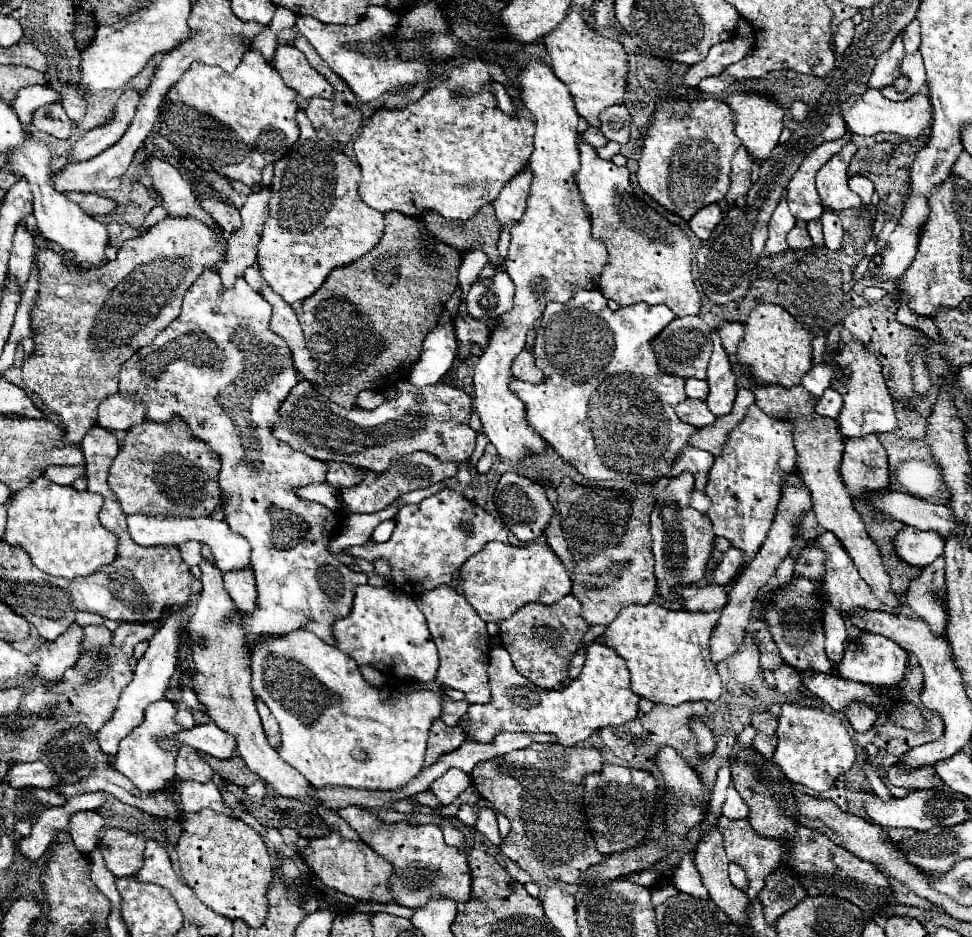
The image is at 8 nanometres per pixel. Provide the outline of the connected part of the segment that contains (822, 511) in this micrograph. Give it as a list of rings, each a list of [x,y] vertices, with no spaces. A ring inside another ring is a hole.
[[[726,321],[720,327],[716,327],[714,331],[720,337],[722,347],[728,353],[728,359],[732,363],[732,369],[734,369],[734,375],[738,379],[738,385],[740,387],[748,387],[756,395],[756,405],[762,411],[766,411],[766,415],[772,415],[774,419],[790,421],[794,425],[794,429],[796,429],[794,447],[796,447],[796,453],[798,453],[796,473],[800,475],[800,479],[804,481],[804,485],[808,487],[808,491],[812,495],[812,511],[816,513],[818,523],[824,529],[832,531],[842,541],[842,545],[850,553],[852,561],[856,563],[862,579],[866,579],[866,583],[870,583],[870,587],[874,587],[874,591],[878,591],[880,599],[886,605],[896,607],[898,605],[898,597],[890,591],[890,579],[888,579],[884,567],[882,567],[882,559],[880,559],[878,547],[874,547],[874,541],[866,535],[864,523],[862,523],[860,515],[854,511],[852,497],[850,497],[850,493],[846,489],[846,483],[842,481],[842,475],[840,475],[844,441],[842,441],[840,427],[838,427],[836,419],[818,415],[814,411],[814,407],[818,403],[818,397],[812,397],[802,385],[790,387],[790,391],[788,391],[782,385],[760,385],[760,383],[754,383],[750,371],[738,363],[738,345],[744,339],[744,323],[740,323],[740,321]]]

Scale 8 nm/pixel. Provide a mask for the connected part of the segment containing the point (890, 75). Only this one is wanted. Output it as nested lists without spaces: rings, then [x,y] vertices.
[[[898,35],[898,39],[892,43],[892,47],[876,59],[876,67],[868,79],[868,87],[882,89],[882,87],[890,85],[900,75],[900,63],[902,63],[904,53],[906,51],[902,45],[902,35]]]

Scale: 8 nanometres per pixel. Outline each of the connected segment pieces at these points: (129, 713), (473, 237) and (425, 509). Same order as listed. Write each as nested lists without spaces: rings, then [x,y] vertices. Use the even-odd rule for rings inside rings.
[[[192,603],[174,609],[166,617],[164,625],[150,637],[150,647],[146,649],[144,657],[138,661],[130,685],[122,691],[120,703],[118,703],[118,707],[114,711],[114,717],[110,719],[110,723],[106,723],[102,727],[102,731],[98,731],[98,743],[100,743],[100,747],[104,749],[106,755],[116,755],[118,753],[120,739],[124,739],[134,727],[138,727],[144,721],[146,707],[150,703],[160,701],[162,695],[166,695],[166,691],[168,691],[170,679],[178,675],[178,641],[184,635],[184,629],[186,629],[186,623],[190,619],[190,613],[192,613]]]
[[[488,203],[486,207],[482,207],[468,221],[448,221],[430,209],[422,213],[422,219],[426,221],[432,235],[438,241],[458,251],[476,247],[488,255],[492,265],[500,267],[504,263],[498,253],[498,239],[500,239],[502,223],[494,215],[494,203]]]
[[[444,489],[444,491],[440,491],[440,493],[436,493],[436,495],[432,495],[432,497],[428,497],[428,499],[424,499],[424,501],[420,501],[418,505],[404,505],[402,509],[400,509],[400,515],[396,515],[396,529],[394,529],[394,533],[386,543],[364,543],[364,545],[356,545],[356,547],[348,547],[348,549],[344,549],[342,553],[358,553],[358,555],[386,555],[386,561],[388,561],[388,555],[390,555],[390,569],[394,569],[394,571],[406,571],[406,587],[408,587],[408,591],[412,593],[412,595],[420,595],[422,591],[430,591],[430,589],[434,589],[434,587],[438,587],[438,585],[448,585],[450,581],[452,581],[452,573],[454,571],[458,571],[460,567],[462,567],[462,563],[468,559],[468,557],[472,557],[474,553],[478,553],[486,543],[490,543],[490,541],[504,541],[504,543],[508,543],[508,533],[506,533],[506,529],[504,527],[500,527],[496,521],[494,521],[494,517],[490,515],[490,513],[486,513],[482,507],[478,507],[476,503],[472,503],[472,501],[468,501],[464,495],[460,495],[460,493],[456,493],[454,489]]]

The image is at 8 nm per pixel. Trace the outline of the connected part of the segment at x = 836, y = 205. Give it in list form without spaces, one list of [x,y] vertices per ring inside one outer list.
[[[848,145],[840,153],[836,153],[818,173],[816,173],[816,189],[820,193],[822,205],[834,211],[846,207],[860,207],[862,201],[848,187],[848,165],[856,147]]]

